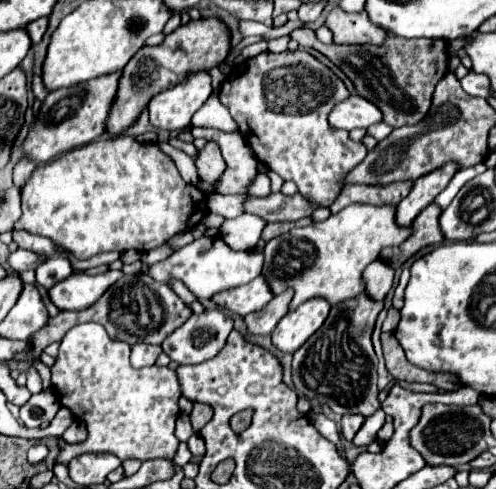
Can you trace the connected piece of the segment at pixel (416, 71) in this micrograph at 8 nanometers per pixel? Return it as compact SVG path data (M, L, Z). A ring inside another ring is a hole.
M296 28L288 36L300 46L314 48L336 62L336 66L340 66L356 84L358 94L382 110L384 122L392 128L422 122L430 110L436 82L448 72L448 44L444 40L402 40L388 34L388 40L382 46L338 46L320 42L312 28Z

